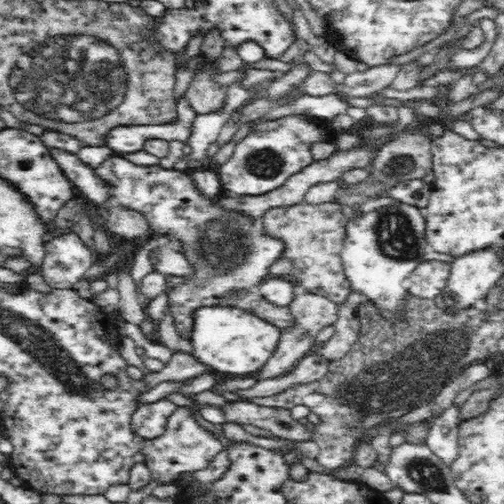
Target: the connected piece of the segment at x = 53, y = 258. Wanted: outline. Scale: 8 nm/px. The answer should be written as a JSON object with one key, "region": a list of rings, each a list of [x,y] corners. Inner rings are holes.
{"region":[[[72,232],[53,238],[46,244],[41,275],[52,290],[73,290],[92,268],[96,254]]]}

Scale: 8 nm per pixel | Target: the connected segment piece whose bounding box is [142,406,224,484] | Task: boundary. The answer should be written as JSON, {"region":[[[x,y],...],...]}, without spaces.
{"region":[[[180,406],[176,412],[173,412],[172,417],[168,418],[164,434],[158,438],[147,440],[142,455],[144,464],[152,471],[154,480],[160,484],[181,481],[182,474],[206,468],[216,454],[223,449],[220,440],[196,422],[196,410],[192,410],[188,406]]]}

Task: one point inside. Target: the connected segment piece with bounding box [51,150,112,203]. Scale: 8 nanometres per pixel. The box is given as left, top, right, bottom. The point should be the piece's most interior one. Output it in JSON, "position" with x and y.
{"position":[83,176]}

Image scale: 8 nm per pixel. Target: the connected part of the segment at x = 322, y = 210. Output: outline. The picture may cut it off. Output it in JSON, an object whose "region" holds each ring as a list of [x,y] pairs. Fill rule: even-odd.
{"region":[[[302,200],[293,205],[270,207],[262,217],[264,229],[285,242],[283,256],[292,262],[291,275],[296,278],[297,291],[314,292],[342,304],[352,292],[341,261],[344,242],[348,238],[346,226],[350,222],[342,212],[342,206],[334,201],[306,203]]]}

